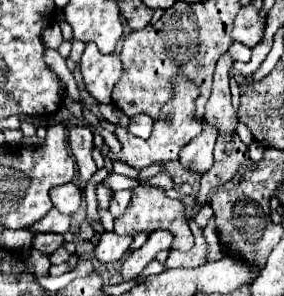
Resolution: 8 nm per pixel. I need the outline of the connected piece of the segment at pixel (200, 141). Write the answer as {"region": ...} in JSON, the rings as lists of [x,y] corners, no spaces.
{"region":[[[204,121],[204,131],[196,139],[192,139],[186,147],[180,151],[180,163],[184,169],[194,171],[194,173],[208,173],[212,167],[212,151],[214,151],[216,135],[214,129]]]}

